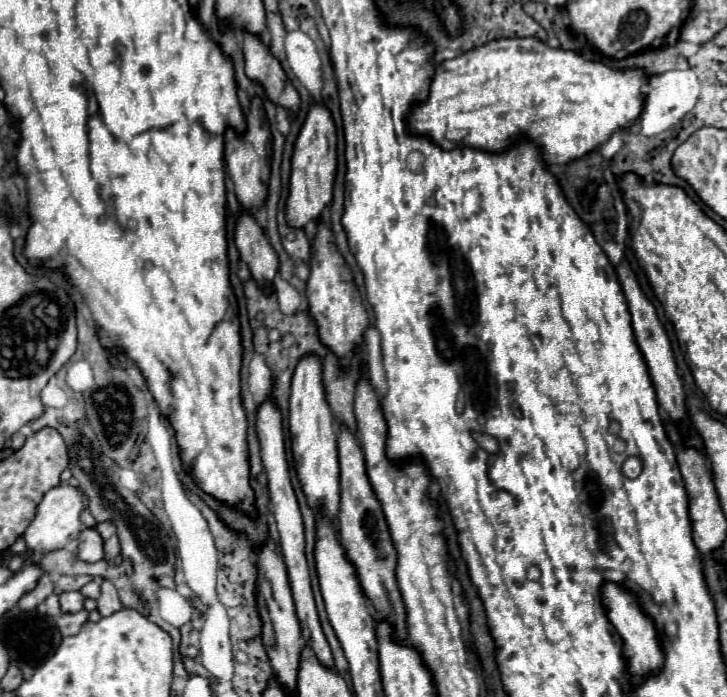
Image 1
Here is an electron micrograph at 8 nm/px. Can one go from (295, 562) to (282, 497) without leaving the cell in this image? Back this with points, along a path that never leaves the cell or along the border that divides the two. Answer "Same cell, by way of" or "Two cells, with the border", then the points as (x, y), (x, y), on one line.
Same cell, by way of (286, 531)

